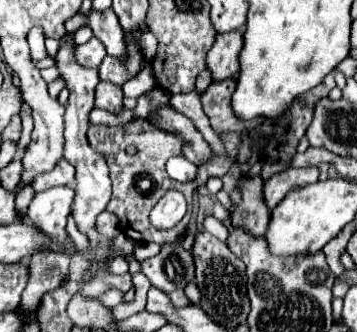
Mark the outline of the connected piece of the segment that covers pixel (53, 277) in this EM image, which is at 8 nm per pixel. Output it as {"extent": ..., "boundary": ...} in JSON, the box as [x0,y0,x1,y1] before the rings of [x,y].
{"extent":[22,251,70,313],"boundary":[[[40,251],[30,257],[30,281],[22,293],[22,311],[34,313],[44,293],[58,289],[68,277],[70,257],[58,251]]]}

